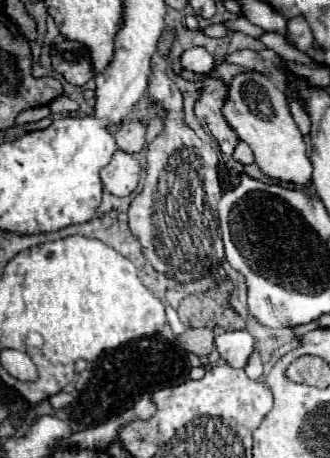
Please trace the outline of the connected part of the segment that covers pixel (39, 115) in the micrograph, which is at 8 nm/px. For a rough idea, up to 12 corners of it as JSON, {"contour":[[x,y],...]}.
{"contour":[[49,107],[27,109],[19,113],[17,125],[45,119]]}

